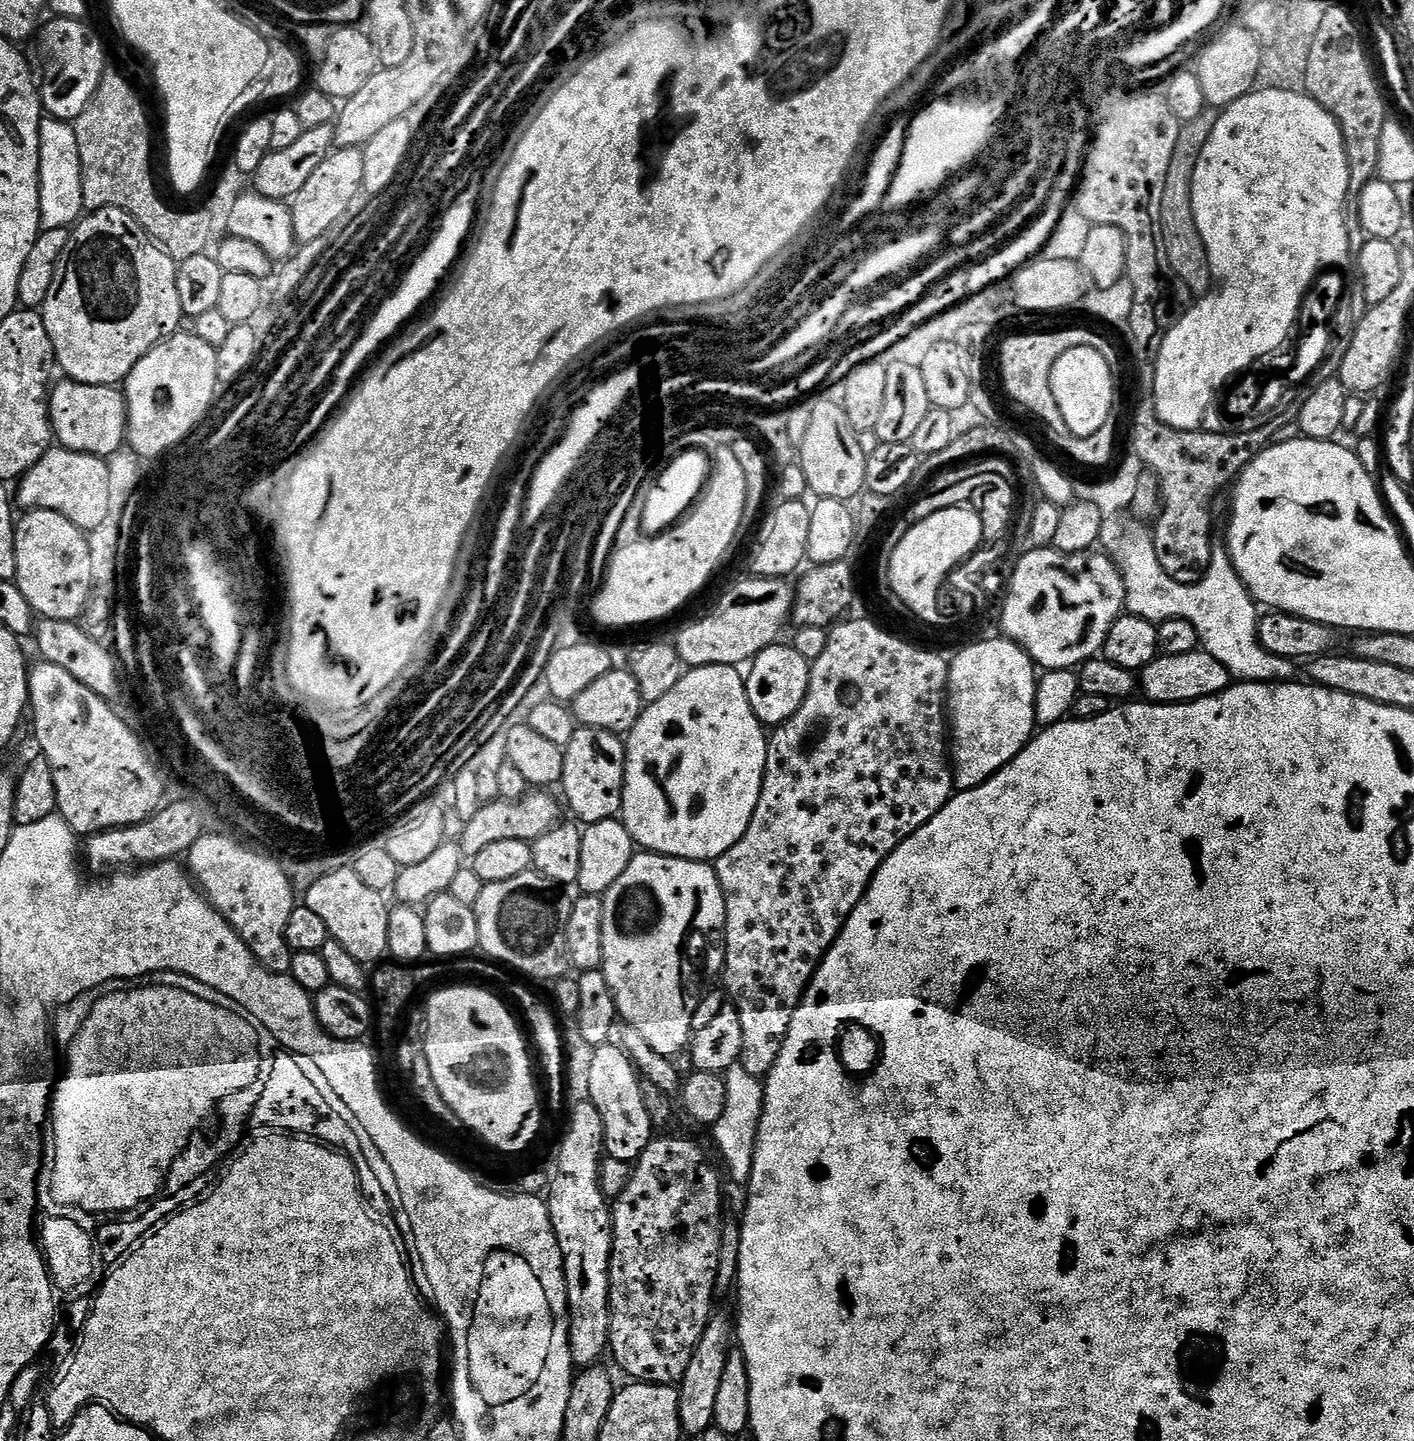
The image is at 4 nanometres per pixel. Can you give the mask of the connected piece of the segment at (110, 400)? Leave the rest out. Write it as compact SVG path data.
M67 378L61 381L51 389L48 398L55 443L82 454L112 458L120 447L125 447L128 435L128 404L124 401L123 391L111 384L90 386Z

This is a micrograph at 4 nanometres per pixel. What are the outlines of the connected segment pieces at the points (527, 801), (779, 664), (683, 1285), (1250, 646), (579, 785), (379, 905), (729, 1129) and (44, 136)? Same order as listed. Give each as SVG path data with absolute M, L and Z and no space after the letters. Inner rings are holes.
M532 790L520 800L498 799L491 800L489 804L481 804L474 818L465 822L465 833L458 841L461 853L465 857L471 858L494 842L503 842L509 838L531 842L542 838L542 834L555 828L562 820L562 816L560 816L561 801L557 797L556 801L551 796L552 794L548 790Z
M777 642L756 655L750 661L748 670L744 685L754 714L765 726L785 724L808 696L808 683L812 673L810 661L802 658L802 654L798 654L791 643Z
M664 1136L661 1138L654 1138L646 1146L646 1150L640 1155L634 1162L632 1169L632 1178L626 1190L622 1190L620 1196L615 1197L614 1203L611 1205L610 1211L612 1213L612 1265L610 1266L610 1302L612 1303L612 1321L610 1322L610 1338L608 1343L610 1345L610 1356L620 1363L622 1371L628 1375L633 1381L642 1384L670 1384L673 1386L679 1385L680 1379L686 1374L686 1366L690 1366L690 1358L694 1354L694 1350L698 1346L698 1342L702 1338L704 1333L704 1327L708 1325L708 1320L714 1314L714 1308L712 1308L712 1300L716 1296L716 1275L718 1274L718 1262L720 1261L720 1243L722 1242L722 1230L724 1229L724 1220L720 1211L724 1208L724 1200L720 1197L720 1176L722 1180L722 1172L719 1167L716 1168L708 1161L708 1152L700 1144L695 1144L692 1140L683 1140L680 1136Z
M1107 515L1103 522L1102 534L1100 535L1101 549L1120 564L1121 572L1124 576L1124 601L1125 611L1136 617L1146 618L1155 624L1162 621L1182 618L1190 622L1197 630L1201 649L1218 659L1222 666L1226 666L1235 681L1241 683L1273 683L1276 681L1290 682L1295 679L1297 663L1293 660L1280 659L1277 655L1270 654L1263 646L1257 636L1257 626L1259 624L1260 610L1248 592L1248 588L1240 580L1236 568L1229 557L1227 547L1227 533L1222 530L1213 533L1213 543L1211 550L1211 562L1205 574L1197 583L1180 583L1174 578L1170 578L1163 570L1162 564L1158 560L1157 551L1154 550L1151 529L1148 529L1135 519L1126 518L1127 515Z
M577 727L573 740L564 749L564 765L559 787L564 788L563 803L581 825L615 820L624 807L626 778L625 741L615 732Z
M351 866L334 870L334 874L326 874L326 878L314 882L314 886L303 893L302 900L310 910L314 910L314 914L322 917L322 922L326 922L329 937L342 942L342 947L352 957L358 958L360 964L372 966L388 956L386 922L389 901L384 901L387 900L385 893L370 890L370 886L364 885Z
M740 1063L735 1064L729 1072L723 1073L723 1077L726 1086L726 1110L722 1110L722 1118L718 1118L718 1122L711 1125L710 1132L721 1158L724 1159L722 1168L727 1179L729 1176L734 1183L744 1186L754 1170L754 1150L764 1109L765 1081L750 1074L750 1070L746 1070Z
M67 120L40 121L40 226L71 229L85 211L82 198L82 166L78 158L75 127Z

